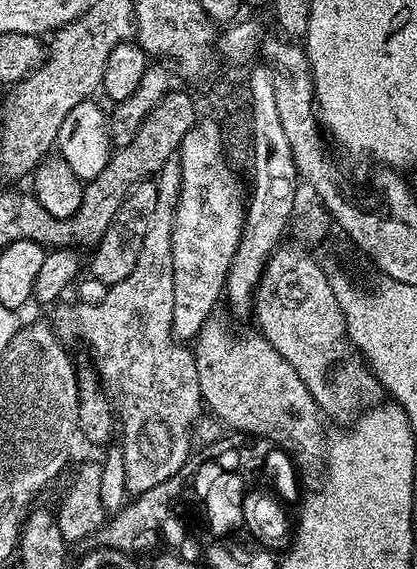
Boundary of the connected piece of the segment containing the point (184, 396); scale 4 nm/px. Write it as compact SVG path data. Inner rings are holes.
M170 159L166 165L157 172L156 183L158 193L156 194L156 211L152 214L152 222L148 222L148 234L144 237L144 247L140 250L140 258L136 258L136 266L132 270L132 274L128 274L128 278L124 278L124 282L116 282L109 285L104 294L104 298L100 298L100 302L95 304L83 304L76 302L74 304L66 304L60 302L53 307L52 318L50 318L51 327L66 342L74 338L84 340L94 357L94 365L101 373L101 379L111 384L116 391L122 395L122 416L120 412L120 436L122 432L122 440L120 447L123 450L124 470L126 471L126 491L130 494L139 494L146 490L152 489L168 478L172 478L174 474L180 471L187 459L192 456L190 450L190 440L192 441L192 429L195 427L196 421L203 415L204 405L202 403L202 395L200 394L200 378L196 374L196 364L194 362L194 353L185 343L179 342L174 335L174 319L172 318L172 306L174 305L174 279L172 278L172 222L174 221L174 208L178 205L180 198L180 166L177 159Z

